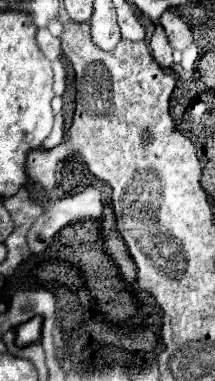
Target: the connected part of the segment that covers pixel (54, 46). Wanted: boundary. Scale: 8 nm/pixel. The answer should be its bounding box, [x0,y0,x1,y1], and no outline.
[36,29,62,61]

